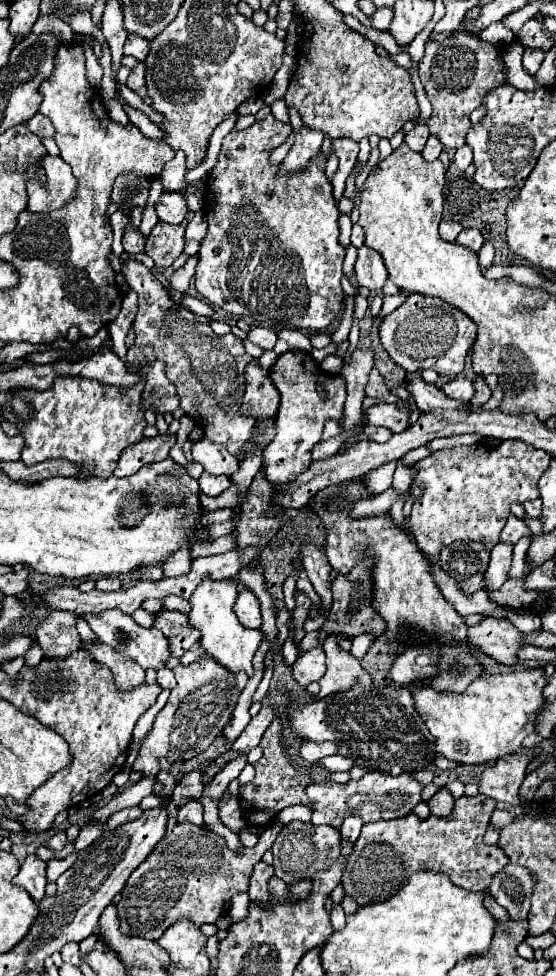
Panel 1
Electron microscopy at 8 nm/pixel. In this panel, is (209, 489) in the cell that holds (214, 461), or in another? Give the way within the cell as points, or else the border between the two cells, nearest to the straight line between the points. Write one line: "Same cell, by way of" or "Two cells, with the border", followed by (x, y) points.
Two cells, with the border (203, 470), (206, 470), (208, 473), (211, 473), (215, 476), (221, 475), (231, 477)

